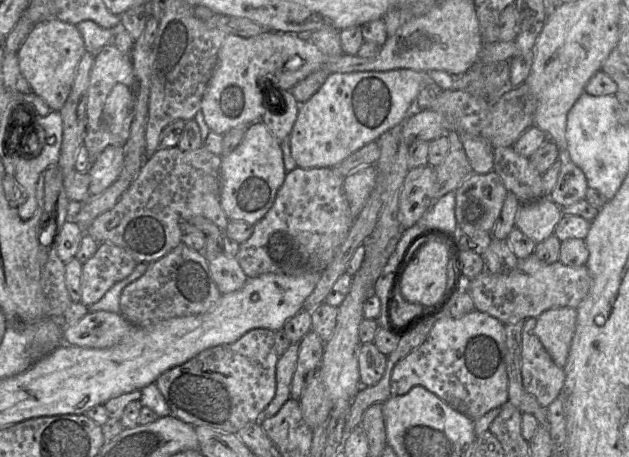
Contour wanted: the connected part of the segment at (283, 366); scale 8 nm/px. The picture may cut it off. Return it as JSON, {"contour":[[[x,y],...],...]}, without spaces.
{"contour":[[[290,343],[285,353],[278,357],[276,364],[276,393],[272,401],[262,411],[260,419],[273,417],[291,397],[290,388],[296,369],[299,343]]]}

